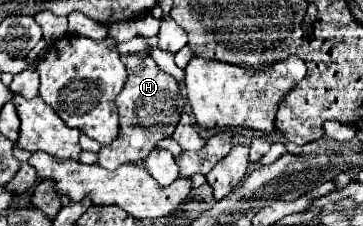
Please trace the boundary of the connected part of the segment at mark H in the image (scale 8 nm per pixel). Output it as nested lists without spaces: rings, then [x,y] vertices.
[[[131,52],[123,54],[121,60],[127,68],[127,82],[115,100],[119,108],[119,136],[111,144],[101,146],[101,150],[97,152],[97,164],[109,170],[115,170],[125,162],[141,162],[143,156],[147,156],[159,140],[171,136],[185,104],[175,78],[165,74],[153,58],[149,58],[147,54]]]

